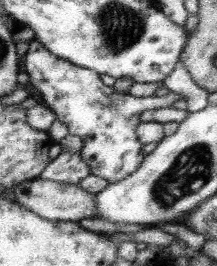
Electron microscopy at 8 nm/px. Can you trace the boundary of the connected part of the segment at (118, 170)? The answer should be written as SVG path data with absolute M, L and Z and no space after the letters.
M35 40L28 44L29 49L23 57L28 83L41 95L44 105L56 115L56 120L67 126L68 133L79 136L83 141L80 154L90 173L106 179L108 183L127 177L145 157L141 151L143 146L137 142L135 135L135 126L140 122L138 115L148 109L170 106L184 97L168 93L137 98L127 93L117 93L100 81L99 74L55 57Z

